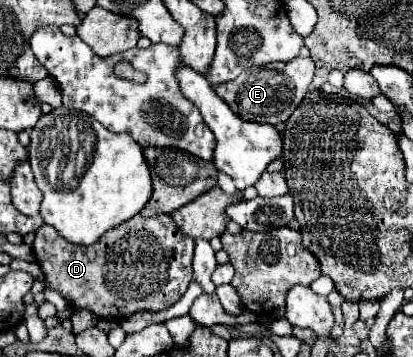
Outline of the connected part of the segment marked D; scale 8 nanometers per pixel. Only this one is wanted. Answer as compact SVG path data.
M136 215L122 227L106 231L94 247L74 247L54 227L44 225L36 233L32 249L50 287L74 307L88 309L98 317L124 319L136 311L168 309L186 293L192 281L194 243L178 231L170 215L150 219Z

